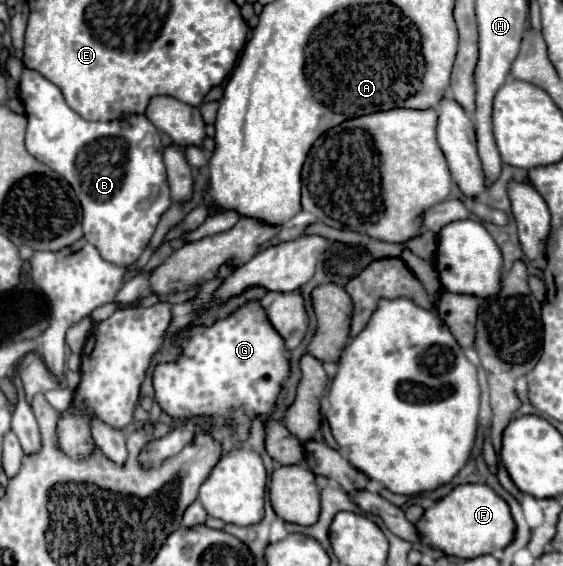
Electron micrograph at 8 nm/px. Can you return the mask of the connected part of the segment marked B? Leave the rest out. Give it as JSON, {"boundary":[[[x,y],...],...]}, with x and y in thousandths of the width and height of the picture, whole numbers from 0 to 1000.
{"boundary":[[[46,117],[39,120],[36,138],[36,177],[50,208],[46,265],[67,286],[103,304],[131,332],[149,375],[149,420],[171,431],[185,459],[199,466],[238,466],[249,456],[256,435],[266,428],[288,375],[306,357],[288,286],[284,233],[277,223],[256,201],[220,201],[217,212],[195,216],[149,212],[117,184],[110,159],[96,145],[78,138],[67,124],[53,124]]]}

